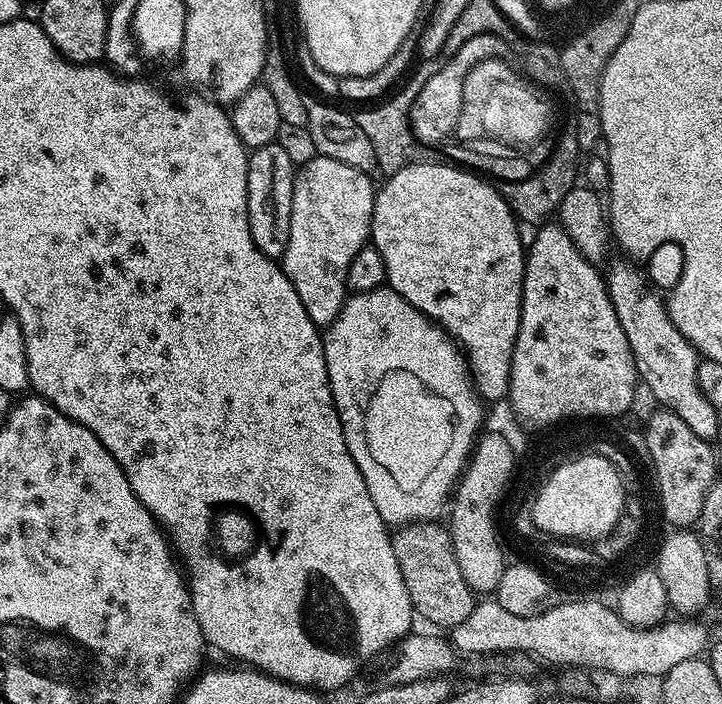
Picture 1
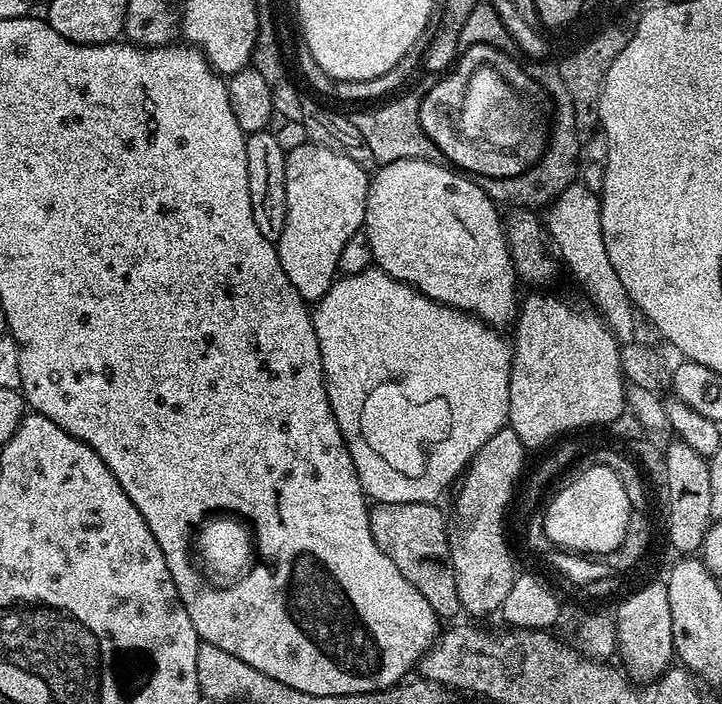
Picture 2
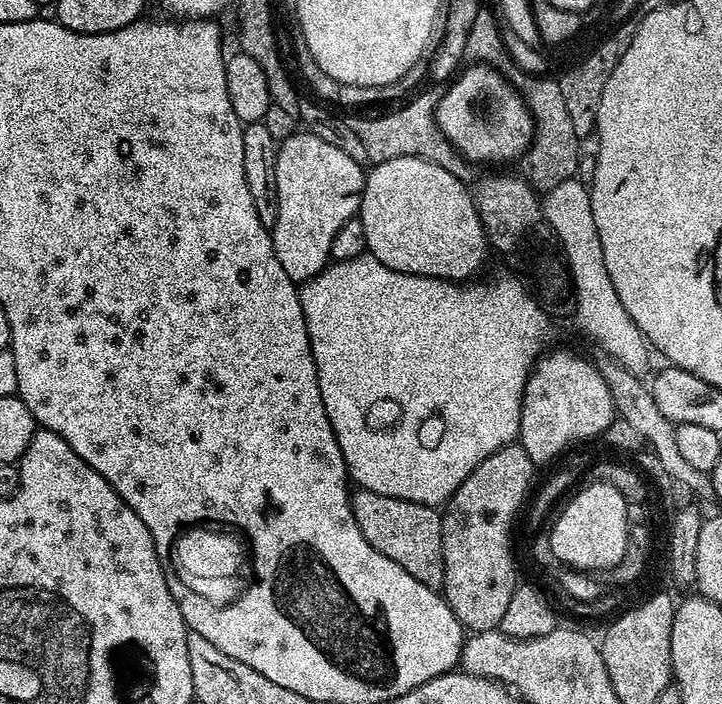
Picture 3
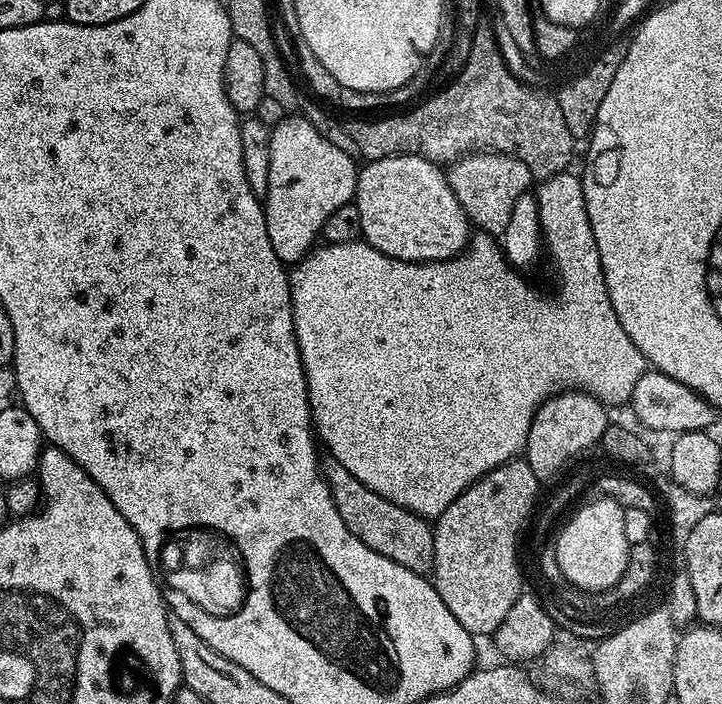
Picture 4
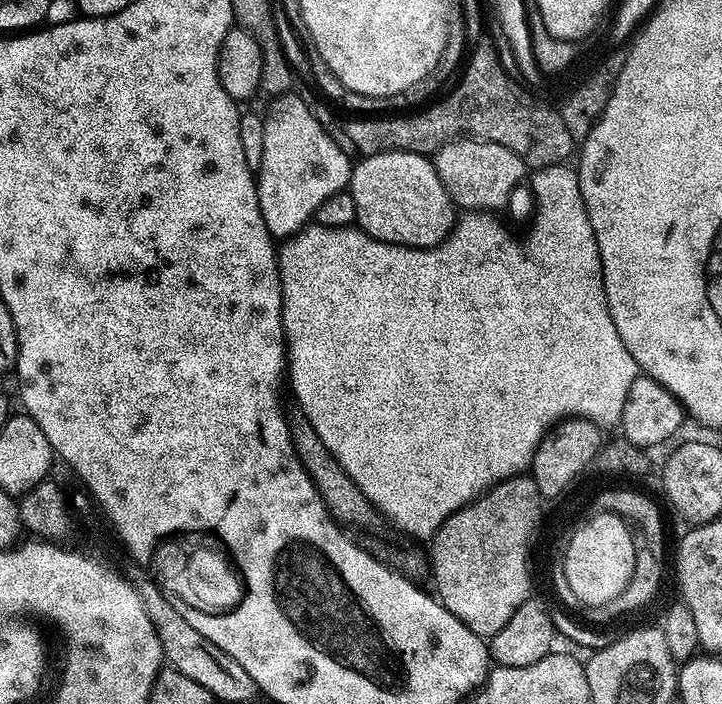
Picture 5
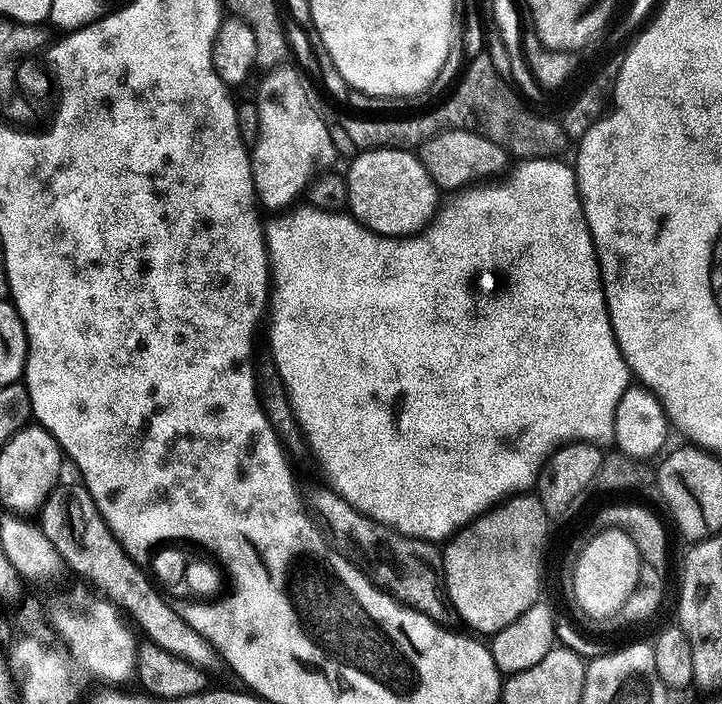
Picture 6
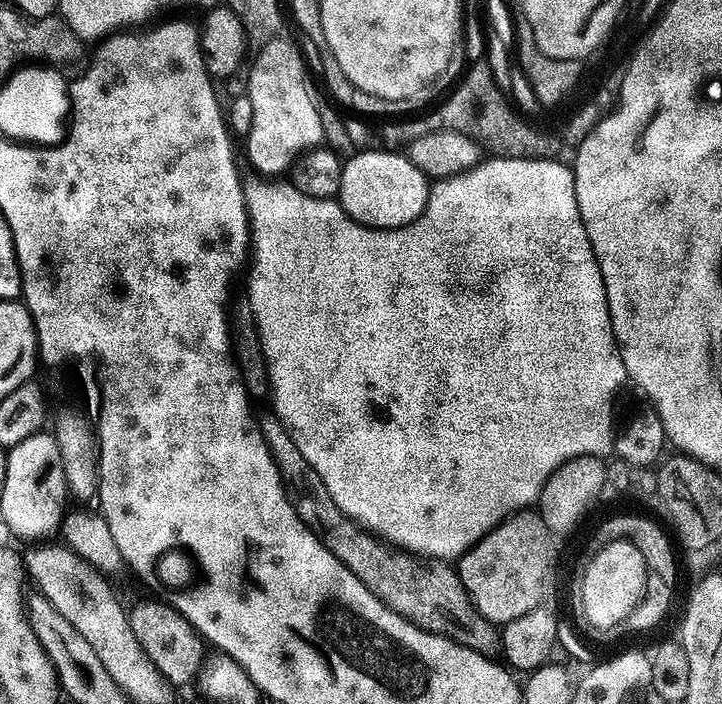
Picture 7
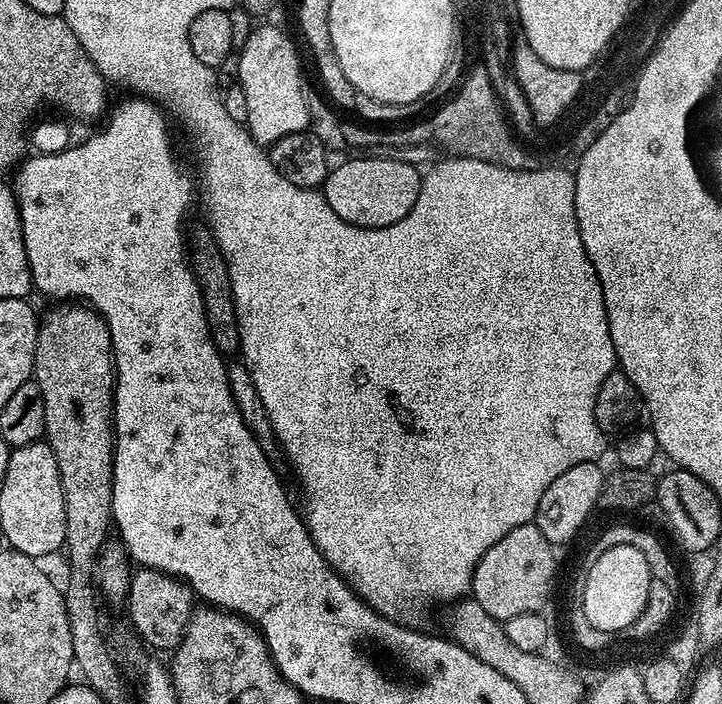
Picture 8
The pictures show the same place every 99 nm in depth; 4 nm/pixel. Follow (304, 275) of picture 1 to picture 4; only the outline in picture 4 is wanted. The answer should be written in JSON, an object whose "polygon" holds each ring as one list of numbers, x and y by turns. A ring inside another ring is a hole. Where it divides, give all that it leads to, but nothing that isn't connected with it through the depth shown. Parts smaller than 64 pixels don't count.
{"polygon":[[285,115,284,119,274,125,270,138,270,186,262,203,266,234,274,246,274,254,278,254,278,258,286,266,295,266,308,255,313,245,321,239,326,218,330,218,330,214,334,214,338,206,353,203,358,175,356,163,353,157,338,150,338,146,327,140,303,115]]}

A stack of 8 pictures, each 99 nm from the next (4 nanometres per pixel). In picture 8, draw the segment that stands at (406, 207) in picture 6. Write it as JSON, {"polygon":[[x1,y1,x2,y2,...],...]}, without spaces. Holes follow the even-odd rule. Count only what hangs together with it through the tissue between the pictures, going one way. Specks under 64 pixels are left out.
{"polygon":[[349,158,346,166,328,173,322,185,322,194,330,210,334,210,338,218,354,226,381,228,390,226,406,218,406,214,410,214,418,198,421,179,421,173,414,164,392,161,387,158,380,158,380,160]]}

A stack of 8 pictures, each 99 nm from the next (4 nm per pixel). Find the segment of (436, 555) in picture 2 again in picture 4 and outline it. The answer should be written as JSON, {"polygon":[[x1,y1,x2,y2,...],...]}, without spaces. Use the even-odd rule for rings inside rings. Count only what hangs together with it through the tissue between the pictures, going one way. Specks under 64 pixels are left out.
{"polygon":[[328,458,323,461,322,475,328,483,330,494,334,498,334,506,338,514,342,514,342,522,359,538,370,550,390,558,390,562,398,562,398,566,406,566,406,570,416,572,427,577,434,566,434,534,433,525,427,519,386,498,382,494,374,494,342,462]]}

